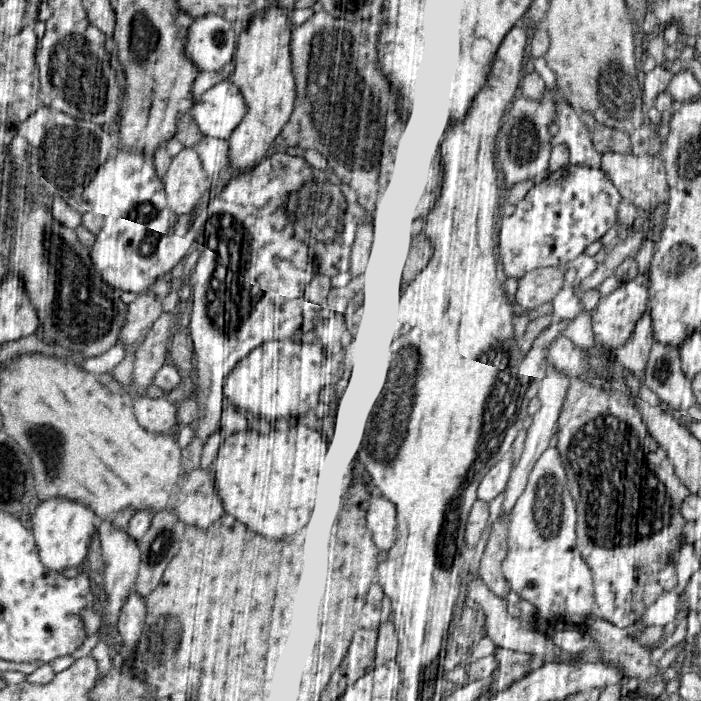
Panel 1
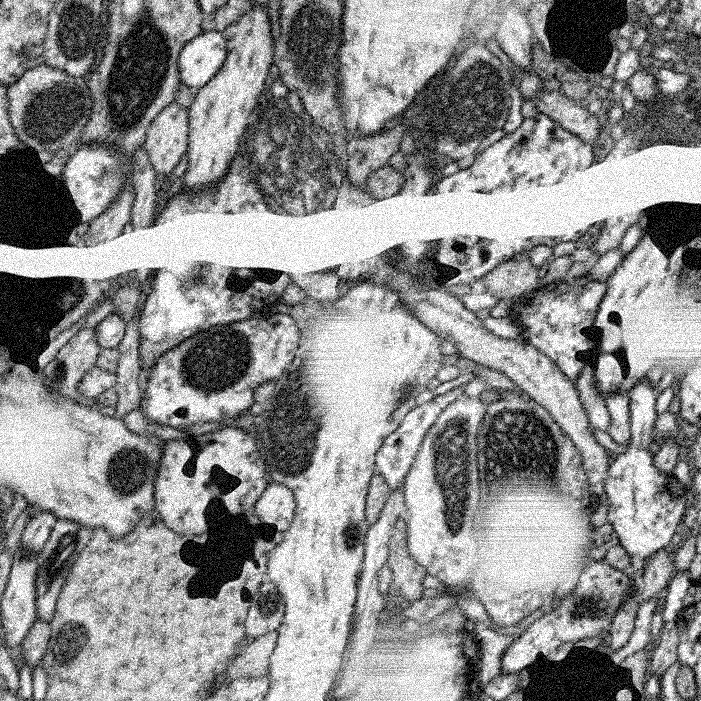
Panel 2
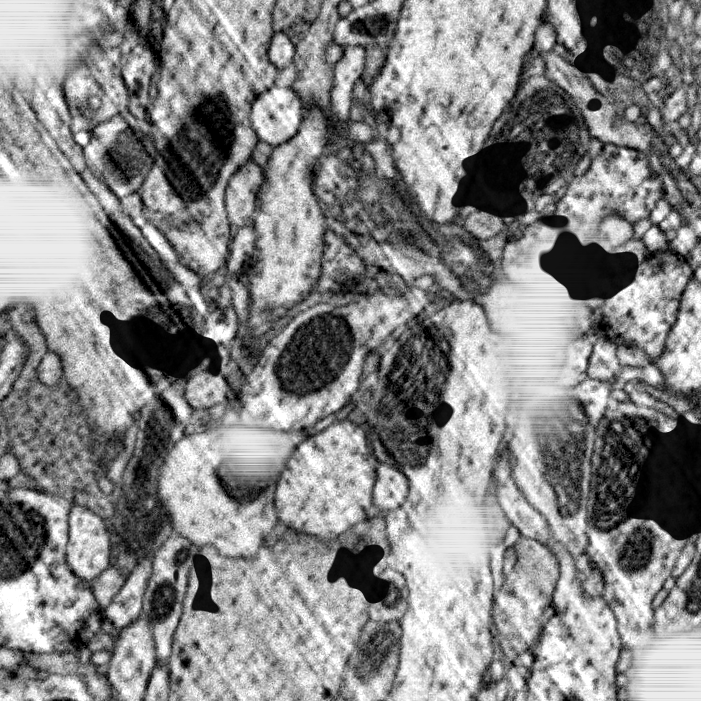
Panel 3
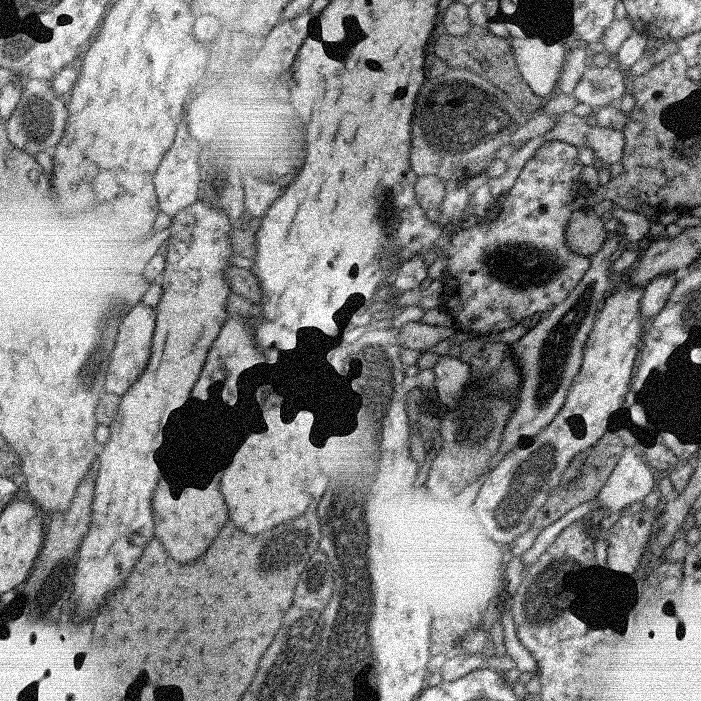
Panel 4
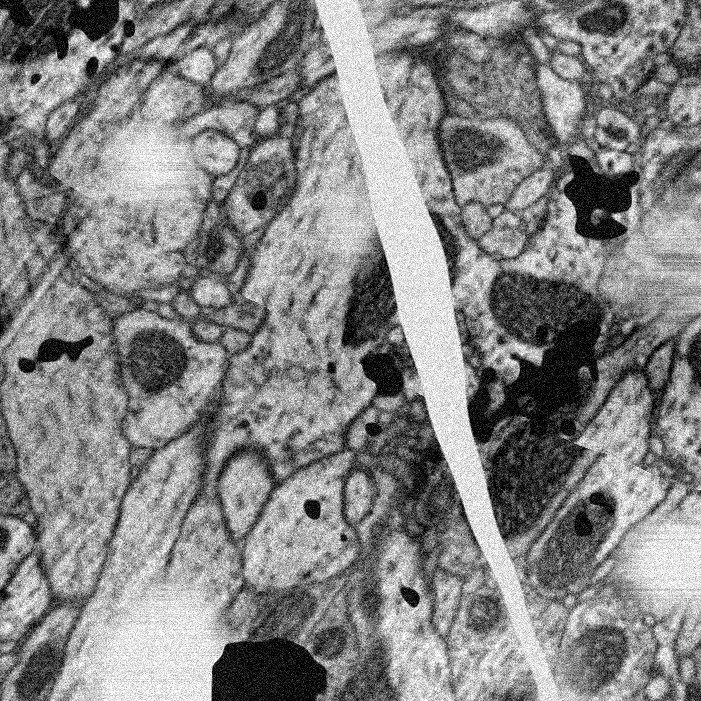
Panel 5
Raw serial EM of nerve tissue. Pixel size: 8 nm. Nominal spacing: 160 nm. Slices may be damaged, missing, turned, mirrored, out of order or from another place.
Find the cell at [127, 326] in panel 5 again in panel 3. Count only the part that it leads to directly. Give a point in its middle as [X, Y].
[203, 390]

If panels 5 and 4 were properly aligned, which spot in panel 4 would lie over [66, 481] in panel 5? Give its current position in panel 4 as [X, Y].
[40, 438]

